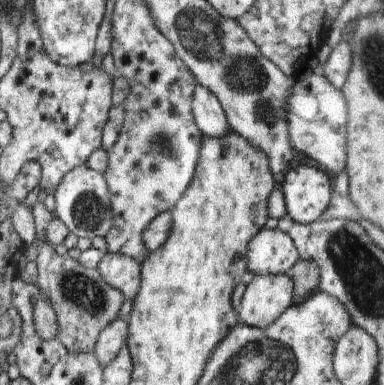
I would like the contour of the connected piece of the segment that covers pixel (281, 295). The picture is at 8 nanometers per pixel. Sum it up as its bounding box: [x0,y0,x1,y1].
[238,274,296,328]

